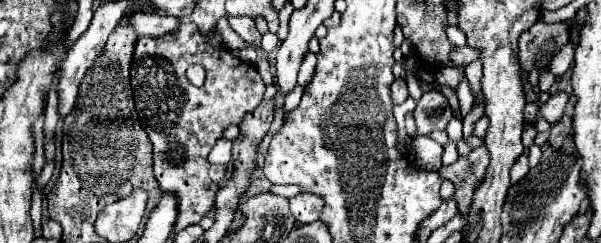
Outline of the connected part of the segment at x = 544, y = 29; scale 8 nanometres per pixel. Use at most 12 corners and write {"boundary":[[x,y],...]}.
{"boundary":[[536,23],[518,39],[522,75],[548,73],[568,23]]}

